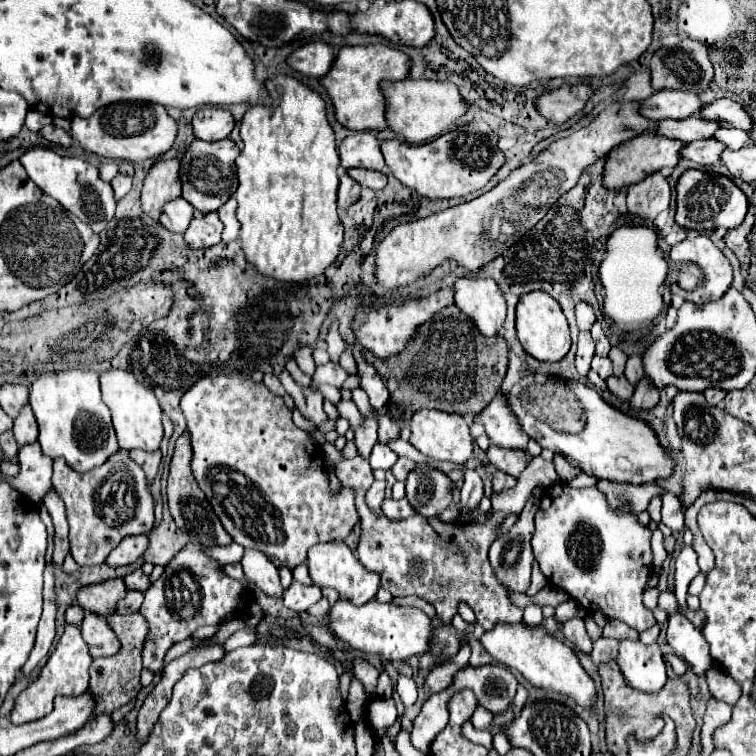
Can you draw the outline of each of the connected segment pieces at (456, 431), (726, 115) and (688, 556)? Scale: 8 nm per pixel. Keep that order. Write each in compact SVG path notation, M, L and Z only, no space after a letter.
M420 409L412 415L410 429L412 429L410 443L430 459L464 463L472 457L472 449L474 449L472 443L474 441L470 435L470 427L466 425L466 421L460 415L444 413L444 411L436 411L436 409Z
M716 99L712 103L706 103L700 109L700 119L716 121L722 127L736 127L736 129L752 129L752 119L746 115L746 111L730 101L730 99Z
M682 547L680 555L676 557L676 599L678 599L679 610L683 614L687 610L686 591L688 585L692 581L692 577L696 577L700 573L698 563L696 563L696 553L692 551L692 547Z

